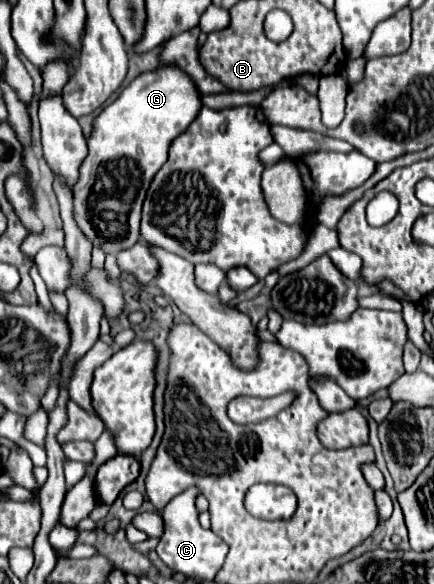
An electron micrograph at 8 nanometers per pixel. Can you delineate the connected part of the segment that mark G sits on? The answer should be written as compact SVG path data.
M166 64L152 72L140 74L130 82L120 96L108 104L102 114L94 120L92 136L88 138L88 156L80 166L80 178L74 186L74 214L82 232L90 238L92 244L100 246L106 254L118 254L120 250L132 248L140 238L140 210L146 196L146 190L154 174L162 168L170 142L182 134L192 120L200 114L202 100L196 84L190 76L176 64Z

